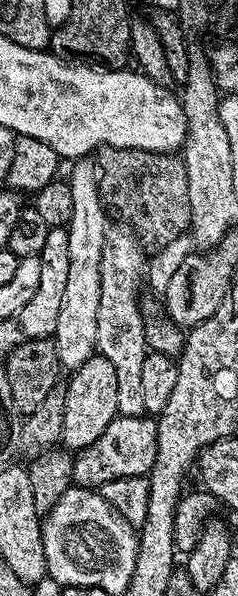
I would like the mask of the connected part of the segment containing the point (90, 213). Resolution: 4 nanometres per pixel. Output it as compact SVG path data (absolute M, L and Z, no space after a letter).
M94 157L75 162L69 183L73 196L72 218L65 227L69 236L69 280L65 283L61 316L57 316L53 339L60 367L74 372L96 353L97 307L101 304L101 248L109 225L109 211L101 200L101 172Z

